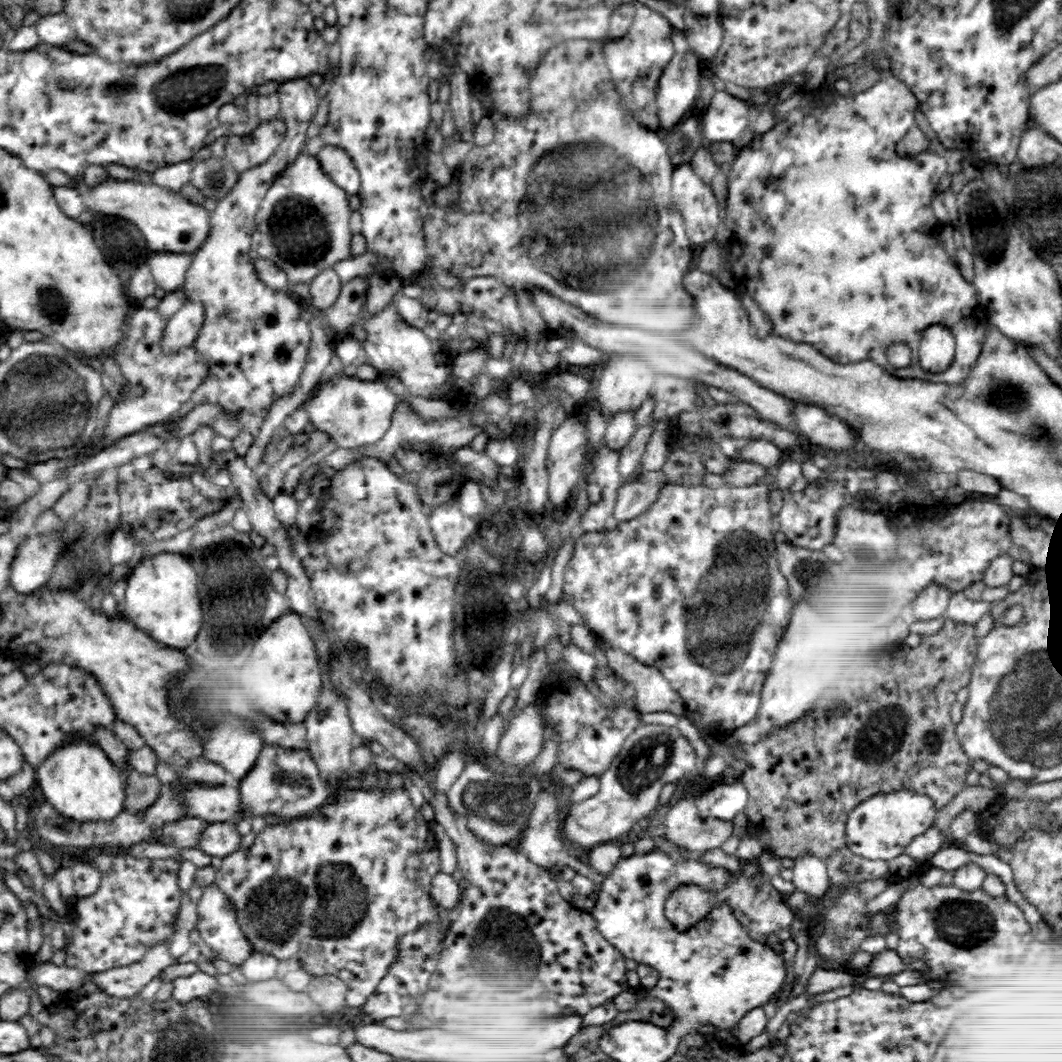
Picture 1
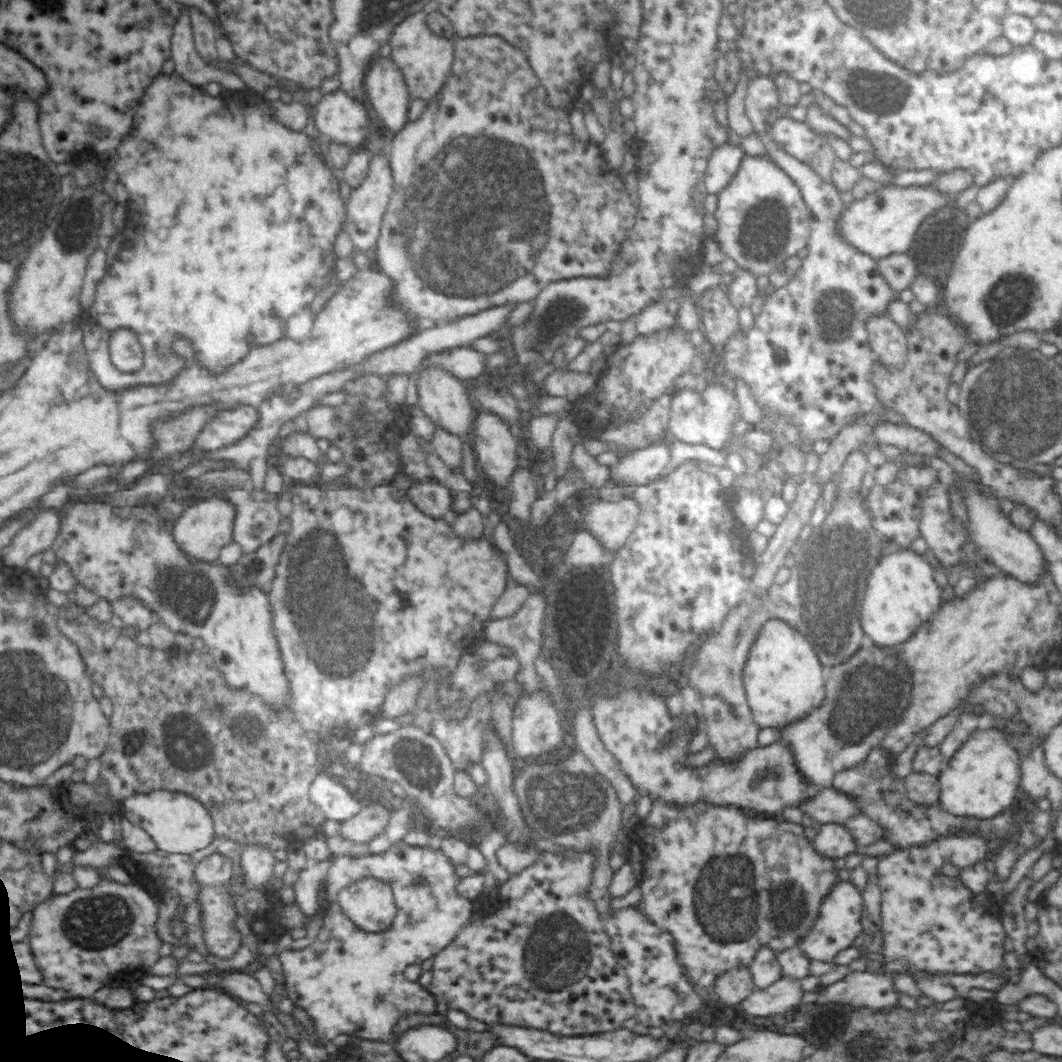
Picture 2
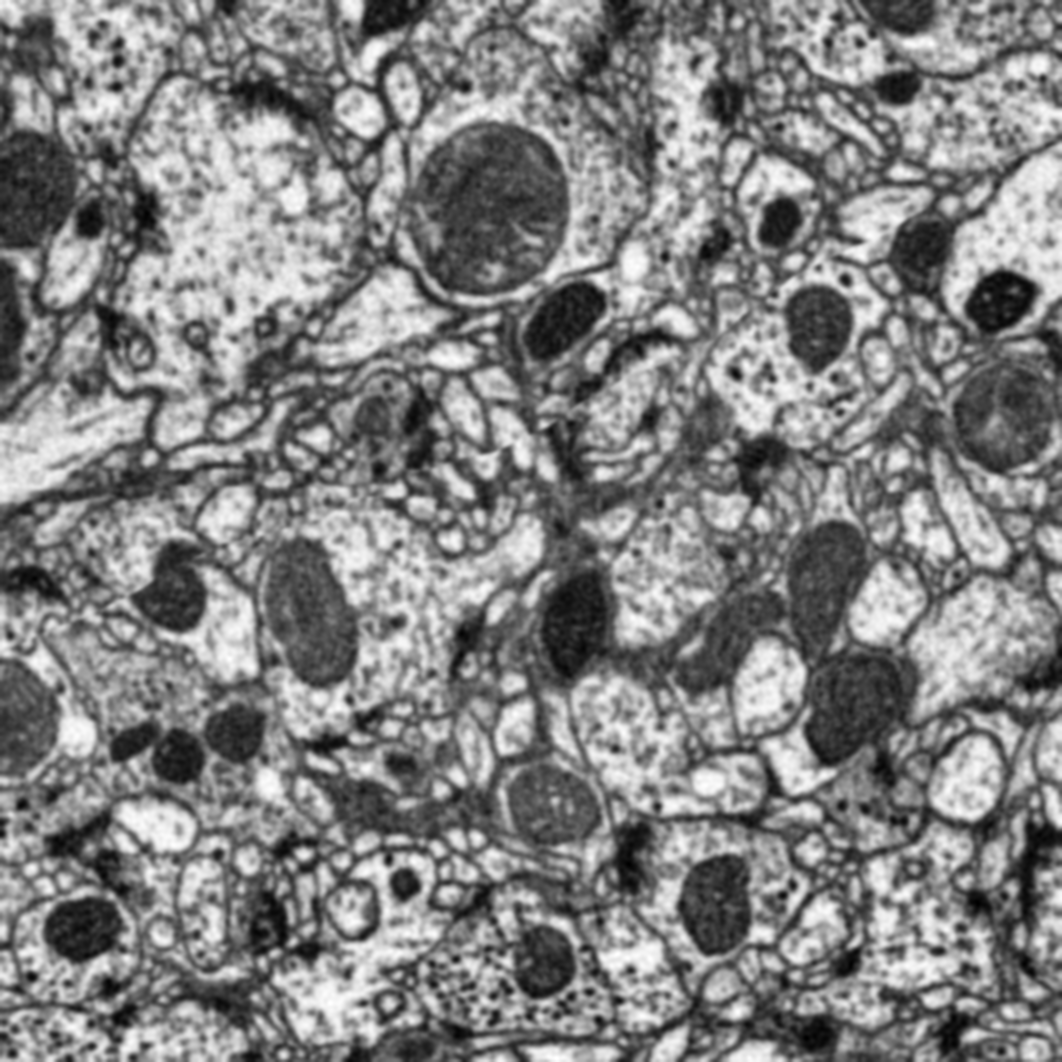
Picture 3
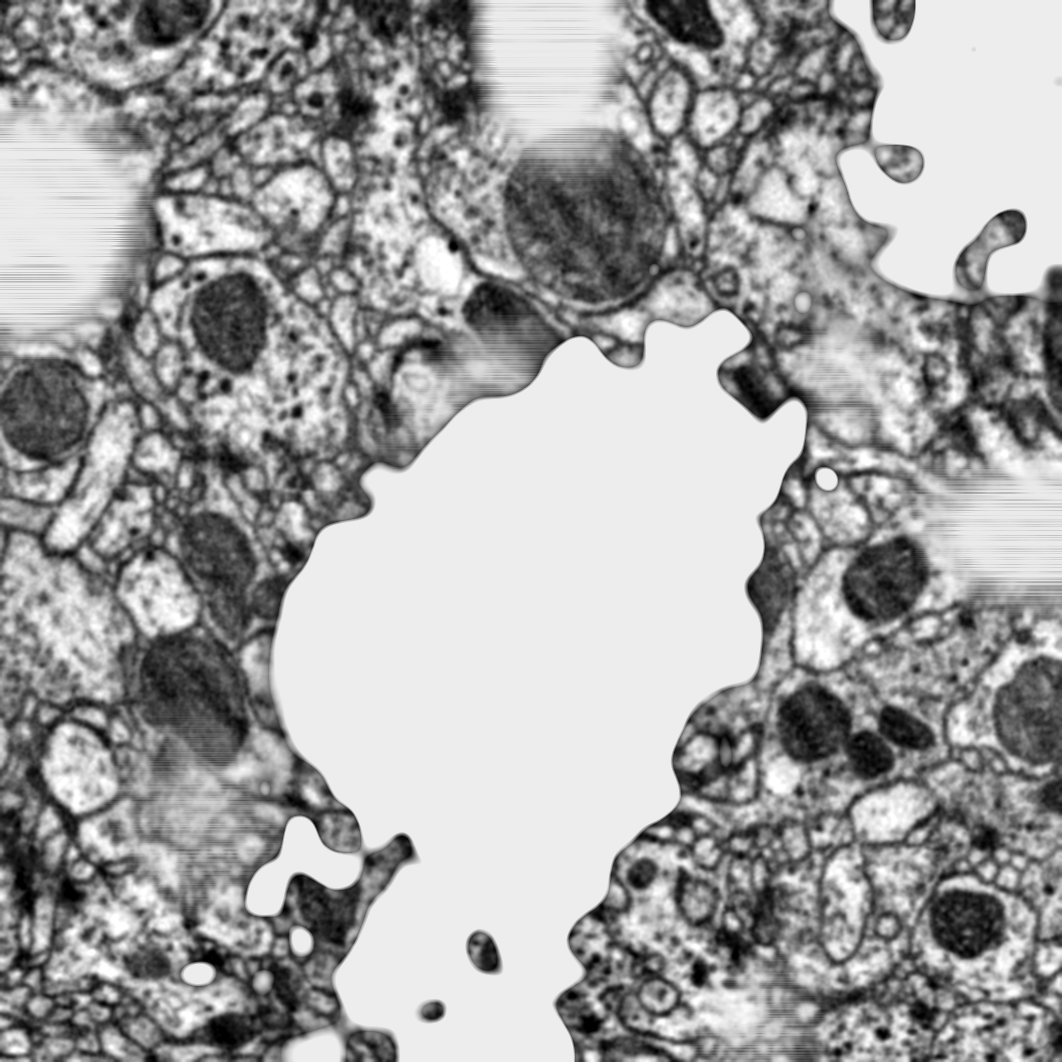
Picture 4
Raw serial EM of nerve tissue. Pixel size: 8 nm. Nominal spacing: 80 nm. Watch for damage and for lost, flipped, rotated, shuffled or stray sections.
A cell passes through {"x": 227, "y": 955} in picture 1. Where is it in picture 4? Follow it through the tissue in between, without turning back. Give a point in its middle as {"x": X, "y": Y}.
{"x": 131, "y": 930}

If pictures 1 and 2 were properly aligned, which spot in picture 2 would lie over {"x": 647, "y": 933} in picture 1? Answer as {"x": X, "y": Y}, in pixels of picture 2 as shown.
{"x": 414, "y": 933}

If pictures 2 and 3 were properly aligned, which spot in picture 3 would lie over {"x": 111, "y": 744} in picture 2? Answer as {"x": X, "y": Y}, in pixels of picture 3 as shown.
{"x": 97, "y": 751}

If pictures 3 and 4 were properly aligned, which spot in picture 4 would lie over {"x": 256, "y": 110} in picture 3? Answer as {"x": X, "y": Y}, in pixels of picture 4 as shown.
{"x": 819, "y": 117}

